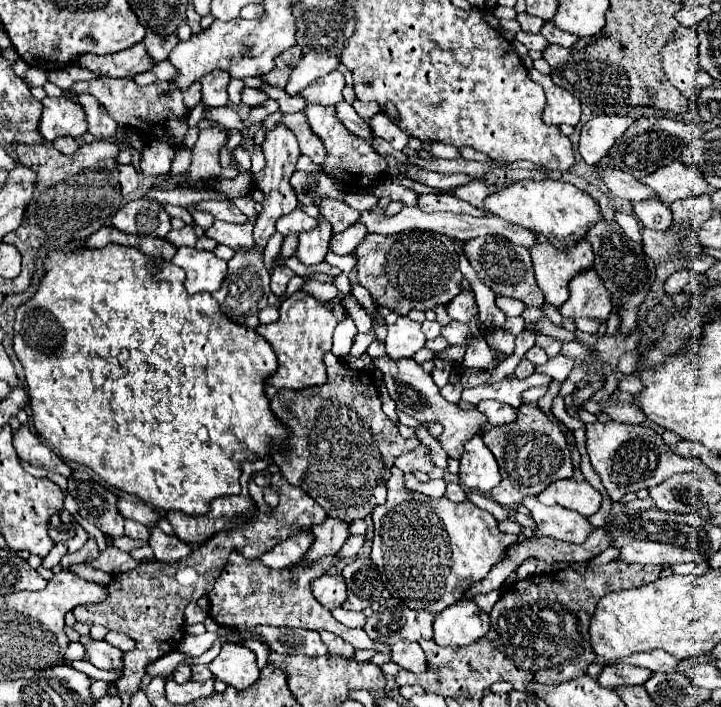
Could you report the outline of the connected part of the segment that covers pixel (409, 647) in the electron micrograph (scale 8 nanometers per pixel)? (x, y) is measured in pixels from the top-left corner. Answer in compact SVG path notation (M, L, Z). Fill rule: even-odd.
M401 640L395 646L391 646L391 660L399 664L401 668L415 672L415 674L427 670L427 658L423 656L423 650L417 642Z

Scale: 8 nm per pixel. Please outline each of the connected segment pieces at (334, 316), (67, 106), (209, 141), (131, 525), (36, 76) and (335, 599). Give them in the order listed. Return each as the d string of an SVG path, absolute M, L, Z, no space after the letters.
M339 274L333 278L333 286L337 288L337 296L331 300L315 298L305 290L297 290L279 306L279 320L273 324L257 326L257 332L273 346L279 366L277 370L265 380L273 388L289 388L289 390L303 390L313 388L315 384L325 384L325 364L323 356L331 350L333 330L345 318L343 298L349 294L349 278L347 274Z
M45 98L43 100L43 116L39 130L47 142L53 142L57 136L85 136L87 120L79 102L71 98Z
M207 128L199 132L199 140L195 144L193 162L189 168L191 180L201 178L213 178L213 176L235 176L235 168L221 168L219 164L219 150L227 142L227 132L221 132L217 128Z
M125 520L125 536L139 538L139 540L149 540L149 528L135 522L135 520Z
M31 66L31 68L27 68L27 72L23 74L23 82L29 84L31 88L33 88L33 86L45 86L47 74L45 74L45 70Z
M323 574L311 584L313 596L327 608L339 608L347 600L347 586L341 574Z

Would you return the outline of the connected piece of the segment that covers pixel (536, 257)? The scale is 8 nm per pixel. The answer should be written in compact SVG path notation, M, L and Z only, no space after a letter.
M537 234L537 244L529 248L533 260L533 272L537 278L537 286L545 294L545 302L561 308L561 304L569 298L567 284L569 280L593 266L593 252L587 238L583 238L571 252L559 252L559 248L551 248L545 236Z

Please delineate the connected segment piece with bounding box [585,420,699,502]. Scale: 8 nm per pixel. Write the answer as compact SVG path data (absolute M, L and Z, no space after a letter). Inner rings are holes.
M609 420L605 424L603 422L587 424L585 430L587 430L587 452L591 456L593 470L601 476L603 486L607 488L611 500L615 502L621 500L621 496L627 492L653 488L663 480L667 480L669 476L689 472L699 464L697 458L685 458L673 454L669 446L663 442L663 438L645 426L631 426Z

